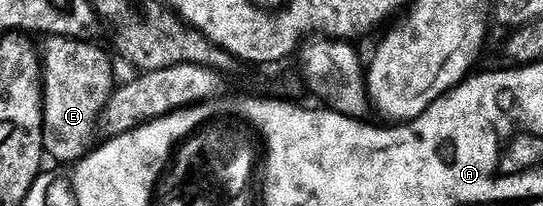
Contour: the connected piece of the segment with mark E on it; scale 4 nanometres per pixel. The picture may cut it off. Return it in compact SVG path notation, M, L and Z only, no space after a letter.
M53 37L46 40L46 56L43 55L44 66L44 139L45 155L56 161L71 166L83 160L89 152L99 147L105 140L110 140L120 136L122 133L133 130L134 127L142 125L136 115L128 118L125 124L116 125L116 120L112 115L117 114L118 108L115 103L118 88L116 90L116 80L120 86L125 86L135 80L138 72L130 61L121 58L114 59L104 48L99 48L98 43L93 41L82 41L65 39L63 37Z

